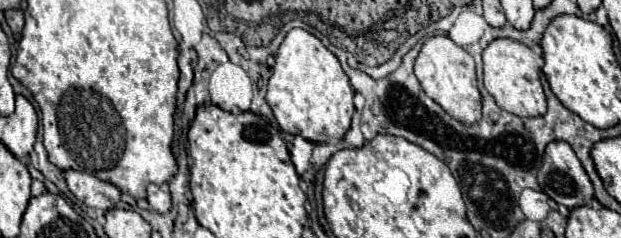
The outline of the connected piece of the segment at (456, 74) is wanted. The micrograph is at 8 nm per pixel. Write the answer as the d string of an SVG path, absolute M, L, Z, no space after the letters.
M435 35L429 37L419 57L415 59L415 77L419 79L423 91L437 101L451 117L459 119L461 123L477 123L481 115L481 93L477 89L477 77L475 77L475 63L471 55L457 43L453 43L447 35Z

